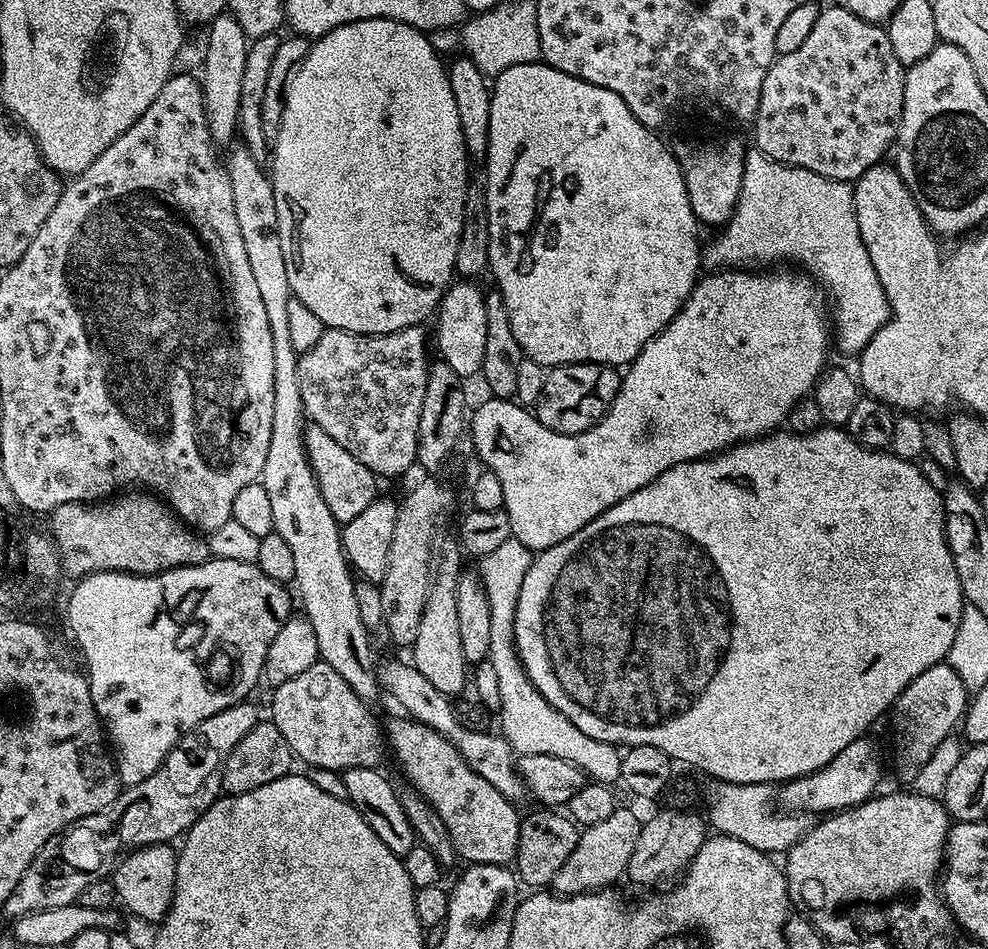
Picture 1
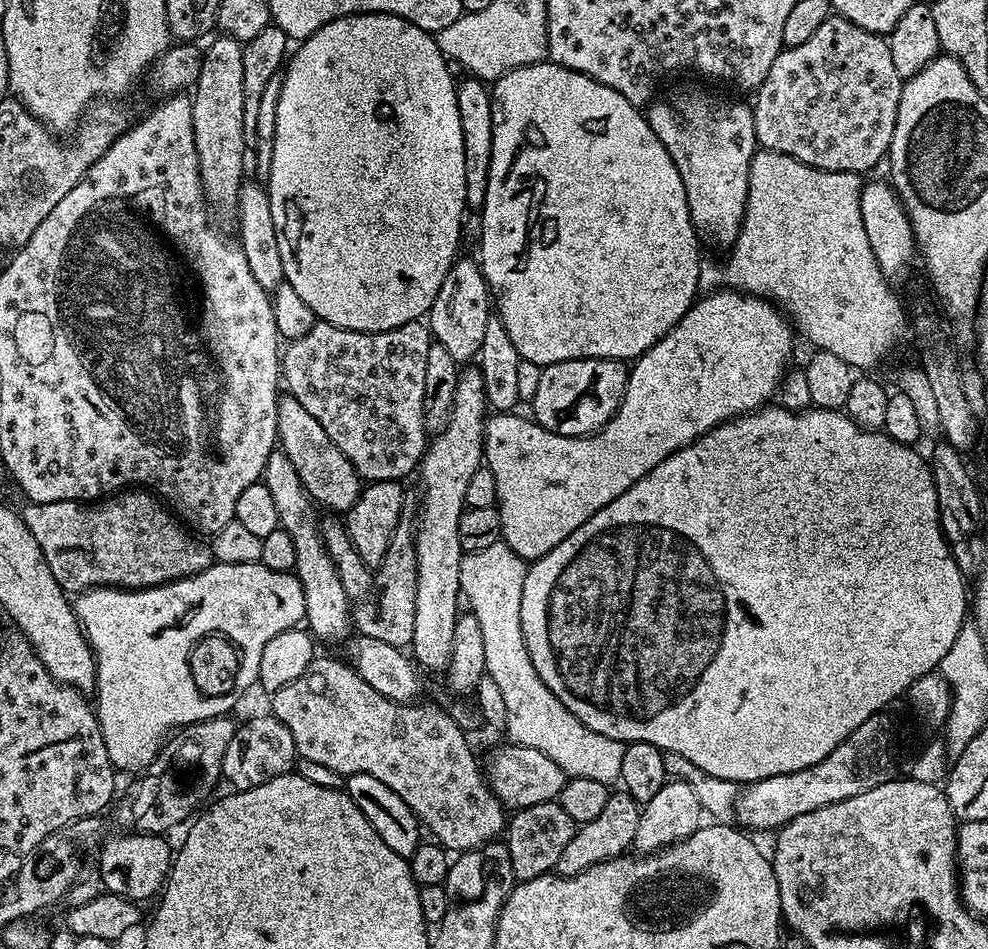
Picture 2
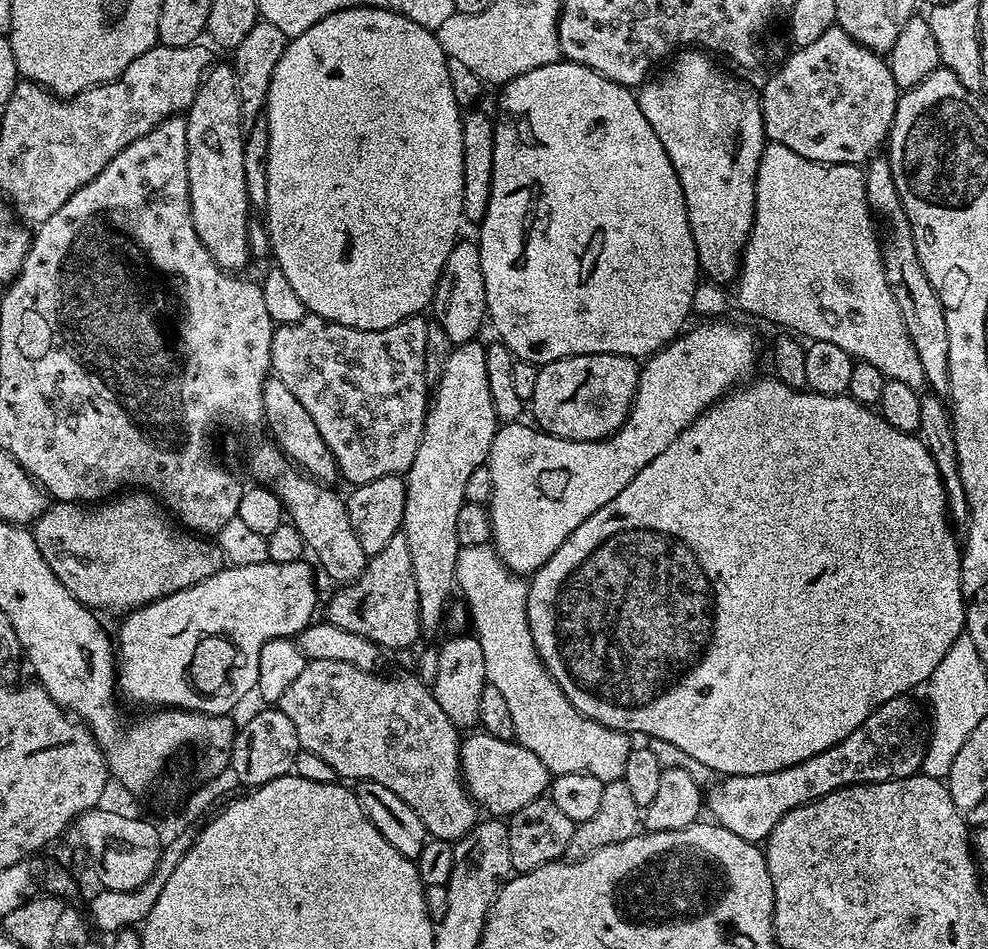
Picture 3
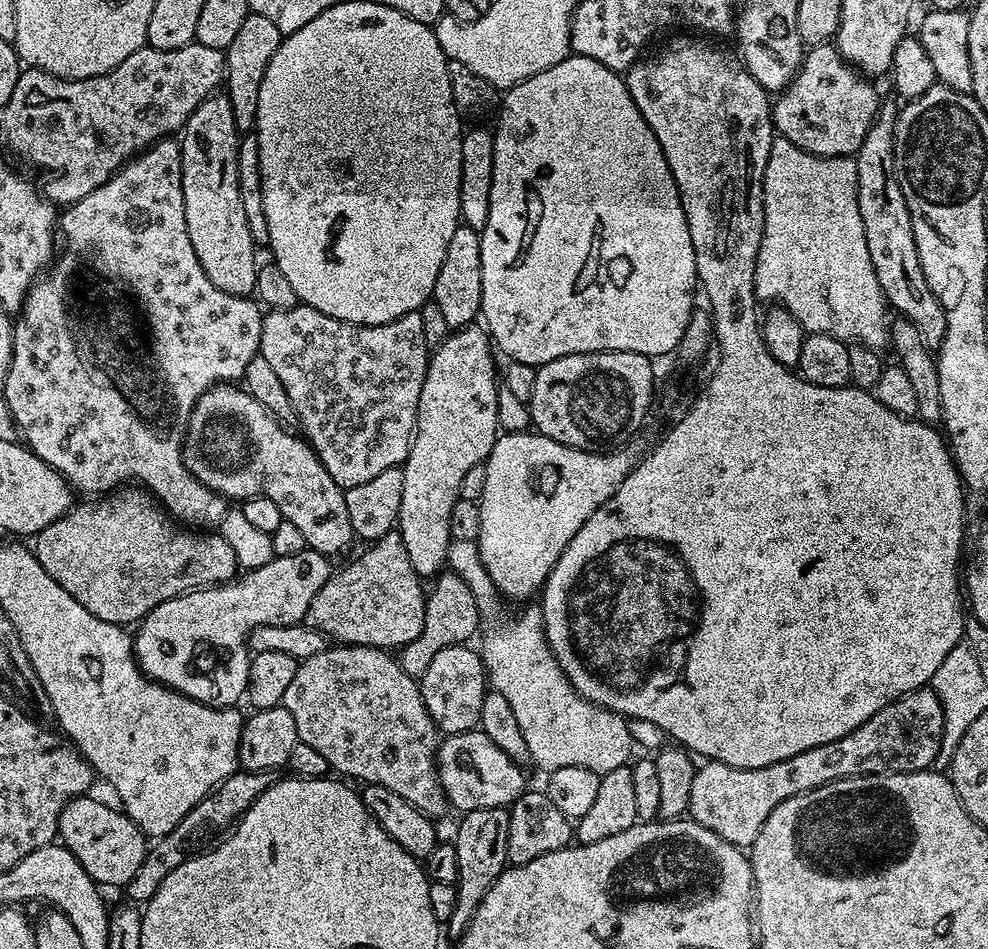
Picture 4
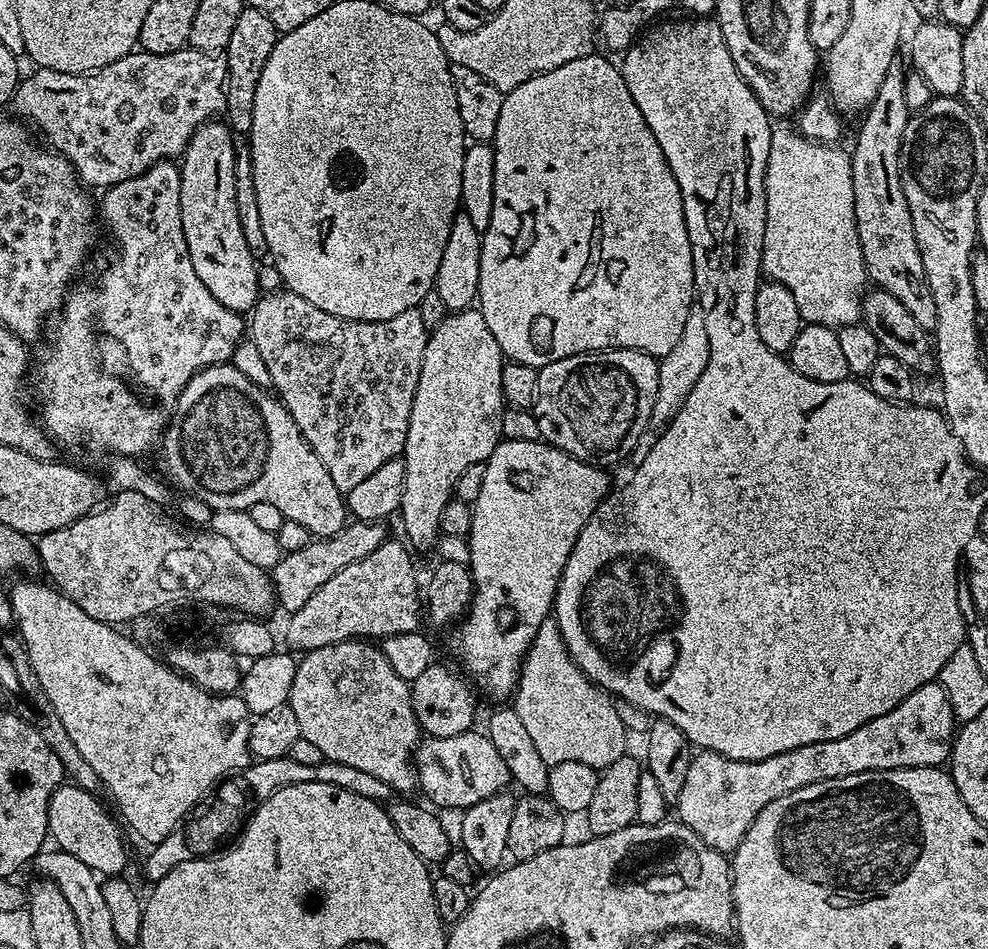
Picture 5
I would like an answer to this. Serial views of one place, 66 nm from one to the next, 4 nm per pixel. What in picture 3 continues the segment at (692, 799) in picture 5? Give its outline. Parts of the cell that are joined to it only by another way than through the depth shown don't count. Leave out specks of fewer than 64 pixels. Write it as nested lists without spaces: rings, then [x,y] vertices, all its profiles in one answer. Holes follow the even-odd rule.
[[[907,695],[895,696],[890,702],[874,710],[870,718],[866,718],[866,722],[862,722],[862,726],[854,730],[854,734],[830,746],[830,750],[822,750],[822,754],[814,754],[814,758],[806,758],[806,762],[798,762],[794,766],[786,766],[770,774],[746,774],[717,779],[706,792],[707,815],[709,812],[712,815],[709,817],[715,823],[730,830],[730,834],[738,834],[738,838],[764,842],[787,812],[803,804],[814,802],[834,790],[851,784],[877,784],[883,780],[901,780],[907,776],[917,775],[924,766],[924,752],[928,749],[929,733],[926,731],[925,713],[923,716],[919,706],[908,699],[912,698]]]

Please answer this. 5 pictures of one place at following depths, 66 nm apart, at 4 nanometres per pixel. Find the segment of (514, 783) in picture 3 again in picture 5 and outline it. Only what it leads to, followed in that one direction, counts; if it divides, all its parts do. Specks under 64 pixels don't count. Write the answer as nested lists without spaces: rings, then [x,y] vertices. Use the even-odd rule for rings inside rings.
[[[476,731],[454,734],[454,738],[430,736],[421,739],[416,745],[414,753],[416,783],[419,791],[424,791],[433,800],[431,803],[437,809],[463,810],[474,806],[474,802],[482,802],[482,798],[490,798],[490,794],[498,794],[509,787],[507,766],[502,762],[497,747],[487,734]]]

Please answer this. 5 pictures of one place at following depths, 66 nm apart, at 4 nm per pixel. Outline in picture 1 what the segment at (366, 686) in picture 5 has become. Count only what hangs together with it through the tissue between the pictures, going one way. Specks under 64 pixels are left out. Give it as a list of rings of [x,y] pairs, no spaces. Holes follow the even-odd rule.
[[[317,662],[314,666],[310,666],[310,670],[302,670],[302,674],[298,674],[298,678],[290,678],[290,682],[282,682],[275,685],[272,696],[272,716],[270,723],[278,726],[278,731],[282,734],[282,738],[286,738],[286,742],[290,746],[293,757],[297,761],[305,760],[305,765],[314,768],[329,768],[335,772],[343,773],[346,768],[376,768],[380,760],[380,728],[376,725],[376,720],[372,717],[372,712],[365,701],[358,698],[358,694],[354,694],[354,690],[350,690],[350,686],[346,686],[346,680],[342,678],[342,674],[338,674],[338,670],[334,670],[334,666]],[[403,718],[404,720],[392,720],[388,724],[388,744],[404,771],[404,776],[409,780],[411,791],[424,799],[427,804],[436,811],[438,818],[442,818],[442,826],[452,839],[452,851],[460,856],[468,864],[502,864],[507,865],[515,861],[516,847],[518,846],[518,834],[520,833],[521,813],[516,813],[517,805],[506,799],[486,778],[474,774],[462,758],[462,754],[442,734],[435,732],[430,726],[419,724],[417,720]]]

